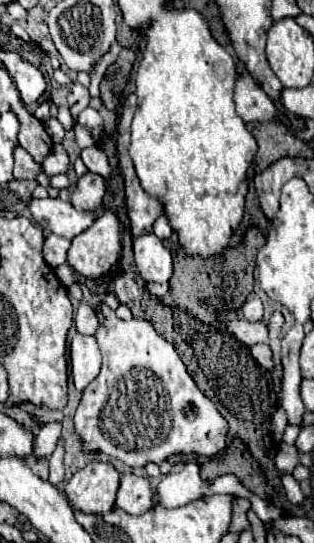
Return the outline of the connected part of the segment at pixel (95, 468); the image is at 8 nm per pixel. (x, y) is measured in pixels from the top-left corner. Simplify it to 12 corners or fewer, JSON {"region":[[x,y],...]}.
{"region":[[94,460],[64,492],[74,510],[114,508],[120,472]]}

